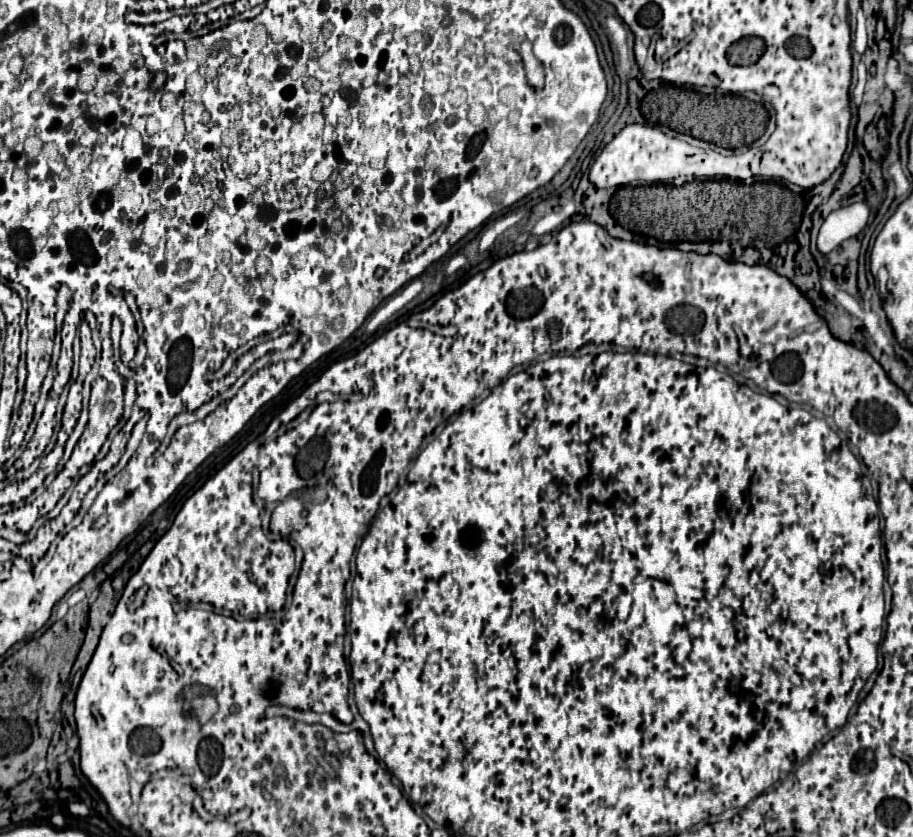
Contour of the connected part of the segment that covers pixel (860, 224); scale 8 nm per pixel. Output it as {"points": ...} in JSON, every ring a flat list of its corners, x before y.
{"points":[[841,207,825,219,817,237,817,249,821,255,829,255,845,239,863,231,869,219,869,207]]}

